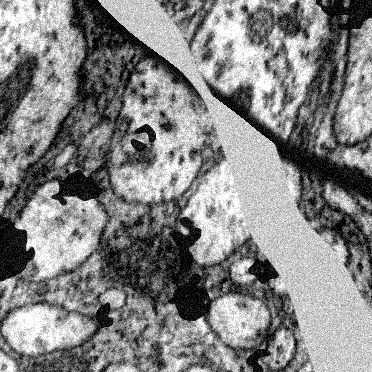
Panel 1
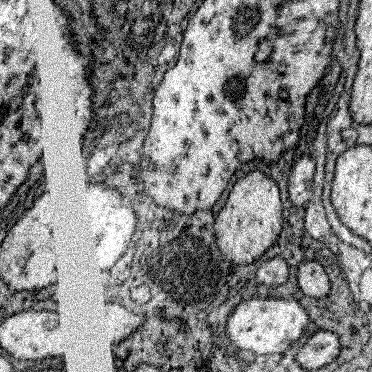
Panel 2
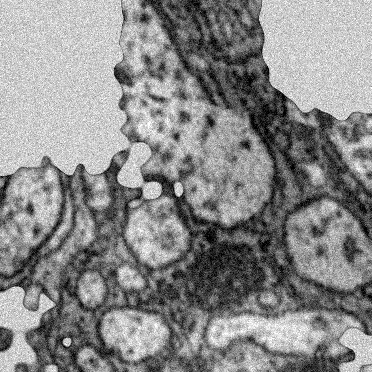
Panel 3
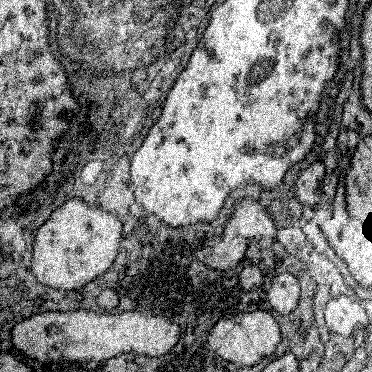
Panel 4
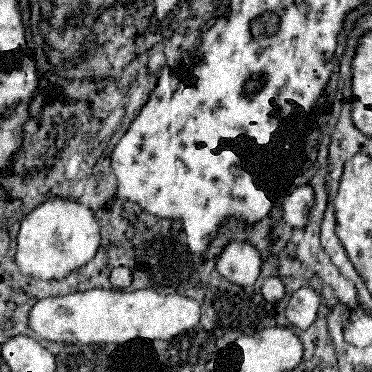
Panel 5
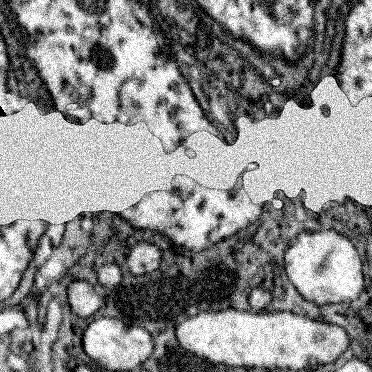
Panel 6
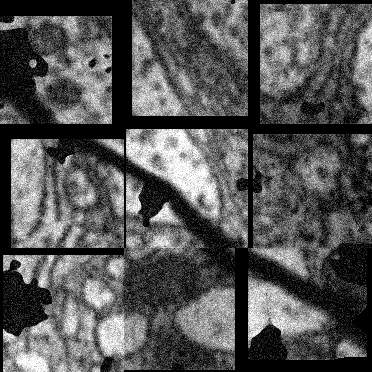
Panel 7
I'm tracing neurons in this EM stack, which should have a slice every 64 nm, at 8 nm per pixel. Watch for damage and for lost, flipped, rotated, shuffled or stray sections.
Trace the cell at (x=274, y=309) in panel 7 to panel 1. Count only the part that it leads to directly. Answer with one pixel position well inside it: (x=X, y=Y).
(x=33, y=330)

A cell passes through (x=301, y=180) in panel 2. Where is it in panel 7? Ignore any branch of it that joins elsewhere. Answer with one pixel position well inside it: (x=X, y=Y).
(x=84, y=193)

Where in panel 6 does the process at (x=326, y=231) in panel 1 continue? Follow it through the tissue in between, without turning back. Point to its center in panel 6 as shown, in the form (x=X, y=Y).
(x=83, y=300)

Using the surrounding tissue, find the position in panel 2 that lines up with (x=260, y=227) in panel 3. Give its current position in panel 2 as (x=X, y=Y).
(x=157, y=218)

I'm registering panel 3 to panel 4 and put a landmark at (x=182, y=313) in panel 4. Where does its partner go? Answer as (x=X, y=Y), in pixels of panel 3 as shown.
(x=192, y=311)

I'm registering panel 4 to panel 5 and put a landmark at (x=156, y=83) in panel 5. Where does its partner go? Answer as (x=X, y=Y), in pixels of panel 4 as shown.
(x=175, y=96)

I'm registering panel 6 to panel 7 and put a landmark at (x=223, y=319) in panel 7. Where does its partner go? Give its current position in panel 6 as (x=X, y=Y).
(x=223, y=336)

